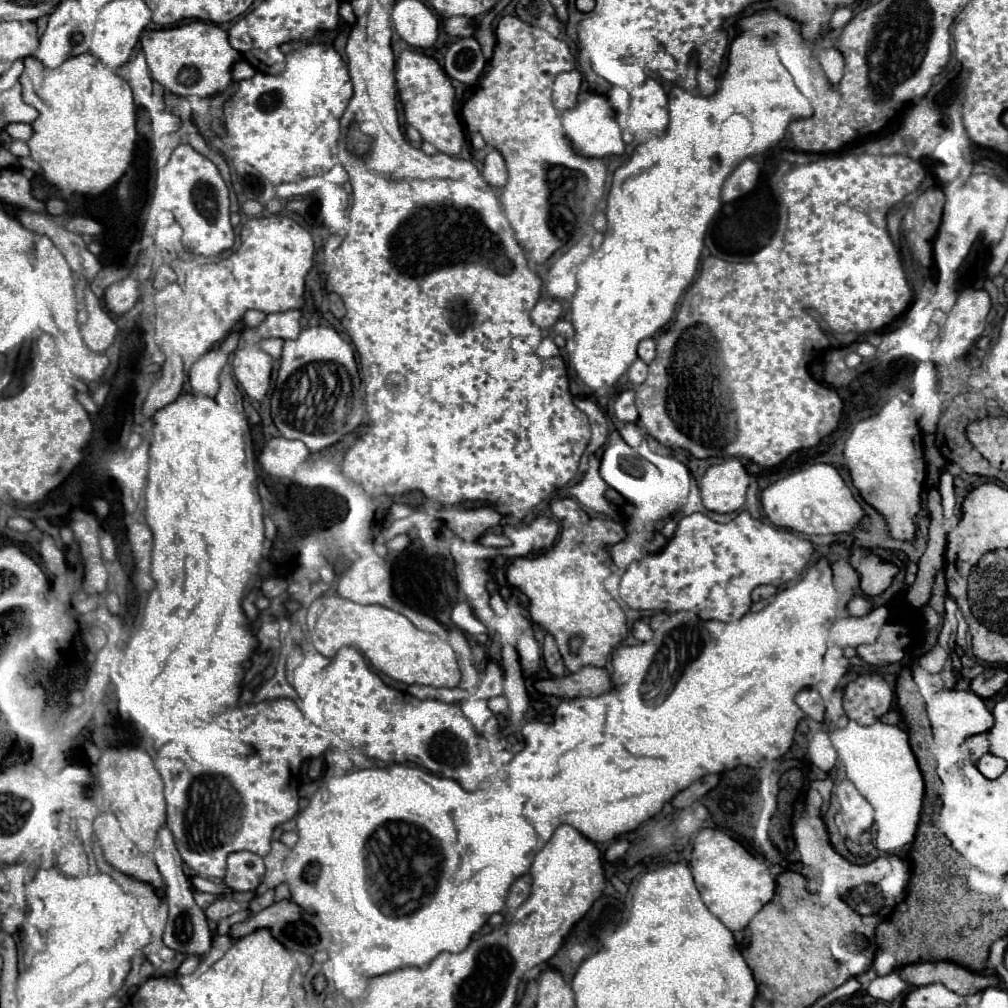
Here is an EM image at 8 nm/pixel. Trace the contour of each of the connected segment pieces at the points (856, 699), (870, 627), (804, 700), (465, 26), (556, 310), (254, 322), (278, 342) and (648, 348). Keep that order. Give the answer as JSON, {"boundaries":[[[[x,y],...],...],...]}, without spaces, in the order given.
{"boundaries":[[[[860,674],[846,684],[842,706],[850,720],[868,726],[892,706],[892,690],[880,674]]],[[[884,604],[872,608],[868,614],[864,614],[864,618],[856,618],[856,616],[840,618],[830,628],[830,642],[842,648],[846,646],[858,648],[862,644],[872,644],[880,636],[880,630],[889,619],[890,613],[890,607]]],[[[804,688],[802,692],[798,692],[796,704],[816,722],[824,722],[824,700],[816,688]]],[[[448,18],[444,22],[444,31],[450,36],[466,38],[472,34],[472,26],[468,18]]],[[[540,298],[530,312],[532,322],[540,328],[554,326],[554,322],[560,318],[560,314],[562,314],[562,306],[556,298]]],[[[248,310],[248,312],[244,314],[244,318],[242,318],[242,324],[244,324],[246,328],[256,328],[264,318],[266,318],[264,312],[260,312],[260,310]]],[[[260,338],[260,340],[256,342],[256,346],[260,346],[264,352],[268,352],[272,358],[280,358],[280,354],[282,354],[282,344],[284,344],[282,338]]],[[[644,338],[644,342],[640,342],[640,346],[638,346],[638,356],[640,356],[644,362],[652,362],[654,350],[656,350],[654,338]]]]}

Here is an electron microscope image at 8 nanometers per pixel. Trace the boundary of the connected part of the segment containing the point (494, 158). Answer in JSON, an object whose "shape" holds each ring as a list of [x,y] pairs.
{"shape":[[[492,150],[486,158],[484,158],[484,168],[482,168],[482,176],[484,176],[484,180],[492,186],[492,188],[496,188],[496,190],[500,190],[504,184],[506,184],[506,166],[504,166],[504,160],[502,160],[502,156],[496,152],[496,150]]]}

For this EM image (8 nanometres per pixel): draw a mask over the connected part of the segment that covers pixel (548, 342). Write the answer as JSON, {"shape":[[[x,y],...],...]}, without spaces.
{"shape":[[[546,336],[546,338],[542,340],[542,344],[540,344],[540,348],[536,350],[536,354],[538,354],[540,358],[550,358],[550,356],[558,356],[560,350],[558,350],[558,346],[554,344],[554,340],[552,340],[550,336]]]}

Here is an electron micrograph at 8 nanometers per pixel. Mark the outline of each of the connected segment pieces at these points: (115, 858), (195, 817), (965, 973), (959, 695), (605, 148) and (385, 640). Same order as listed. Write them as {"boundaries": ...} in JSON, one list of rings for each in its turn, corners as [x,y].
{"boundaries":[[[[102,812],[94,820],[94,832],[102,844],[106,860],[120,872],[134,876],[138,880],[150,882],[158,890],[162,888],[160,872],[150,856],[140,852],[140,848],[122,832],[116,816],[112,812]]],[[[274,698],[260,704],[244,704],[240,708],[228,708],[218,714],[216,722],[230,730],[240,742],[248,744],[250,752],[228,756],[212,766],[202,766],[188,754],[184,744],[164,744],[158,750],[154,760],[156,770],[164,780],[164,798],[166,798],[166,824],[172,830],[174,838],[178,840],[178,852],[182,860],[198,868],[198,874],[206,878],[222,878],[226,874],[226,856],[236,850],[250,850],[258,856],[266,856],[270,852],[270,838],[272,830],[290,820],[299,811],[298,788],[300,778],[292,770],[301,768],[304,760],[320,758],[330,750],[330,738],[326,730],[312,724],[300,712],[298,704],[290,698]]],[[[925,961],[906,965],[898,970],[898,976],[912,986],[924,986],[932,982],[944,984],[948,990],[968,996],[992,986],[992,976],[974,974],[968,968],[951,961]]],[[[944,690],[936,694],[928,702],[928,718],[932,722],[932,732],[934,732],[934,742],[936,742],[936,760],[938,760],[938,774],[946,776],[952,764],[964,762],[964,756],[960,754],[960,746],[976,736],[992,730],[994,726],[994,716],[986,708],[984,700],[976,696],[974,692],[962,692],[962,690]]],[[[580,92],[578,98],[578,106],[574,110],[566,110],[562,116],[564,122],[564,130],[568,134],[568,138],[572,140],[572,144],[584,154],[584,156],[608,156],[608,154],[622,154],[624,152],[624,140],[622,140],[622,132],[620,126],[616,122],[616,112],[608,100],[608,96],[604,94],[596,94],[596,92]]],[[[322,594],[310,604],[306,622],[314,648],[326,658],[334,658],[336,650],[350,646],[360,650],[376,672],[404,684],[456,688],[460,682],[460,666],[452,646],[432,632],[418,630],[406,616],[384,606],[362,606],[338,594]]]]}

